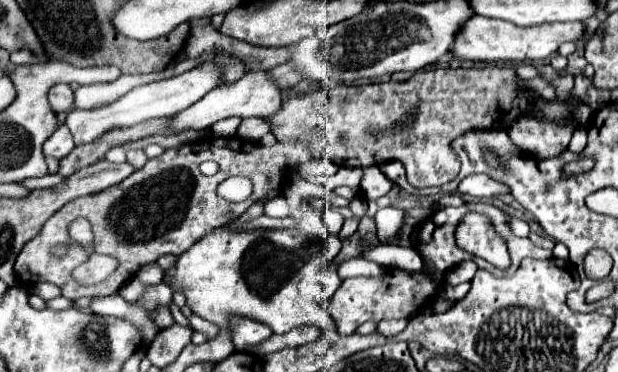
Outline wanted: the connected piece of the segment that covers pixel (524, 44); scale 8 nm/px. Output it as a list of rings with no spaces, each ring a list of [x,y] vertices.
[[[472,17],[462,31],[458,31],[452,53],[458,59],[468,61],[542,61],[548,59],[558,47],[566,41],[578,43],[586,31],[584,23],[556,23],[556,25],[536,25],[536,27],[518,27],[502,19],[488,17]]]

